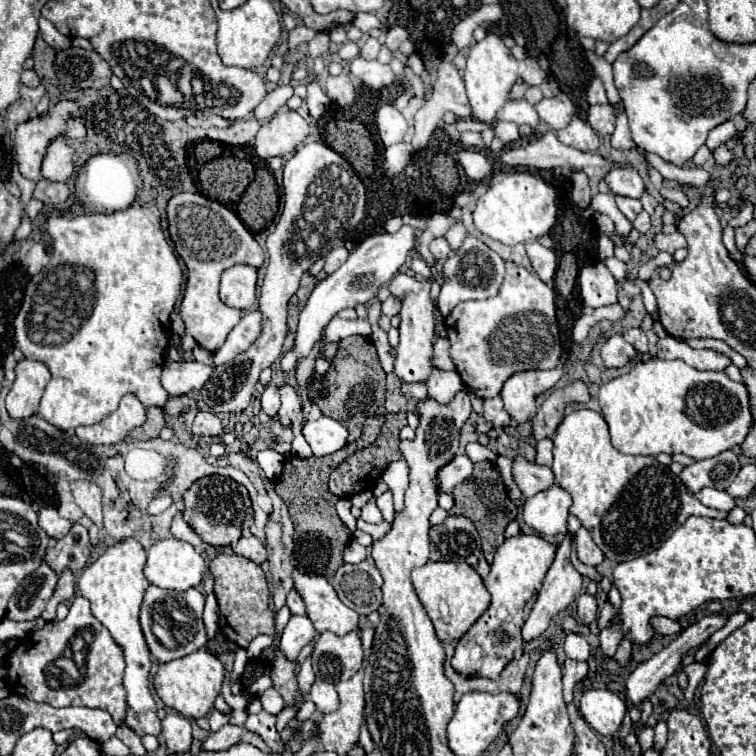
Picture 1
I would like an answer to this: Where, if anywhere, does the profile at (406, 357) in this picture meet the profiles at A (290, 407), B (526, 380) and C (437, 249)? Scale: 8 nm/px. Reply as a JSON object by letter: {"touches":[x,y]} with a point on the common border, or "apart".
{"A":"apart","B":"apart","C":"apart"}

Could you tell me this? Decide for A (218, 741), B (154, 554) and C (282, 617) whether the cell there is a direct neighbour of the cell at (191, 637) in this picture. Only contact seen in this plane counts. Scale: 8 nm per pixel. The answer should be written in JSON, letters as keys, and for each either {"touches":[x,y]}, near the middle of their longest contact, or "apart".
{"A":"apart","B":{"touches":[173,589]},"C":"apart"}

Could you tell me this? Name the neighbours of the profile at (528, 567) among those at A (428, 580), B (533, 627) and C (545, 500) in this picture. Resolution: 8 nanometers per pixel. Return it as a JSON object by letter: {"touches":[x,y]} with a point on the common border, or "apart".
{"A":{"touches":[481,615]},"B":{"touches":[536,596]},"C":{"touches":[541,535]}}

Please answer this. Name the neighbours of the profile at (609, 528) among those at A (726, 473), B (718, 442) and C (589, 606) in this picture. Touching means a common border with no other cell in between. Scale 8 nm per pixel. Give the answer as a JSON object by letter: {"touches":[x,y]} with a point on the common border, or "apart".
{"A":{"touches":[685,485]},"B":{"touches":[614,446]},"C":"apart"}

